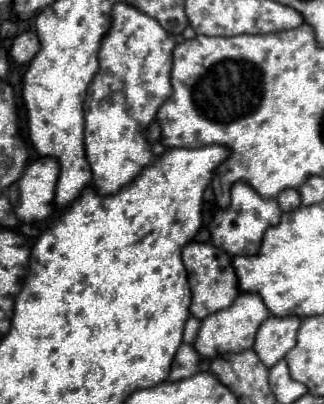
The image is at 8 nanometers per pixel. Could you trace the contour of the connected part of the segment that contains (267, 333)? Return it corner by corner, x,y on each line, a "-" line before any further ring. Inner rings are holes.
269,316
259,326
253,350
267,368
271,368
295,346
299,324
301,320
295,316
287,316
287,318

